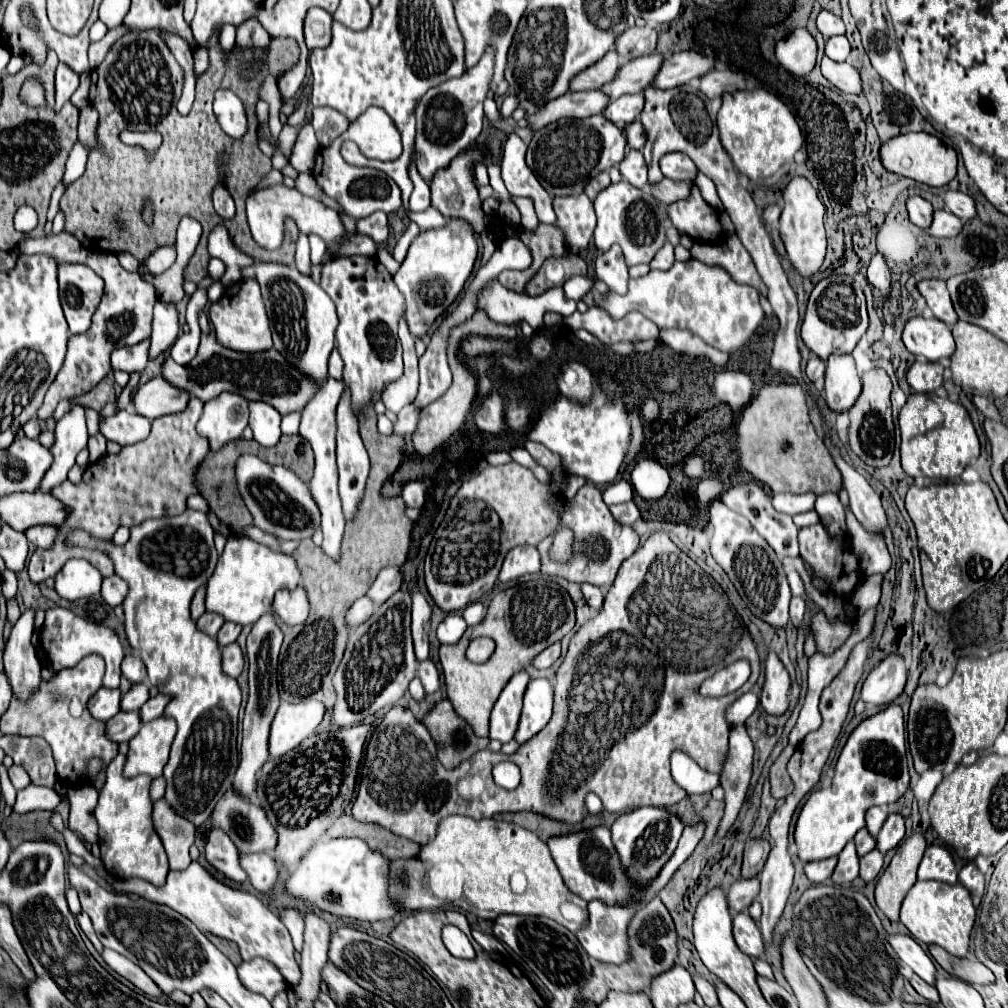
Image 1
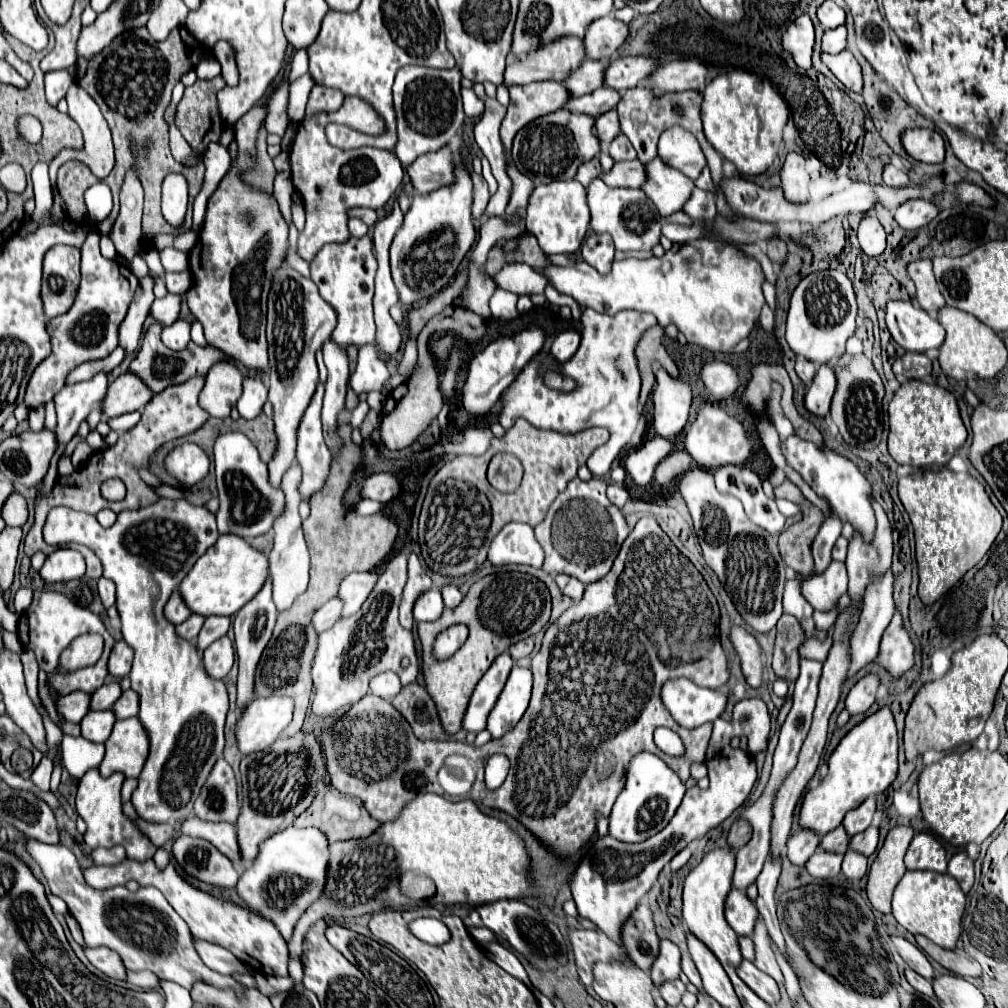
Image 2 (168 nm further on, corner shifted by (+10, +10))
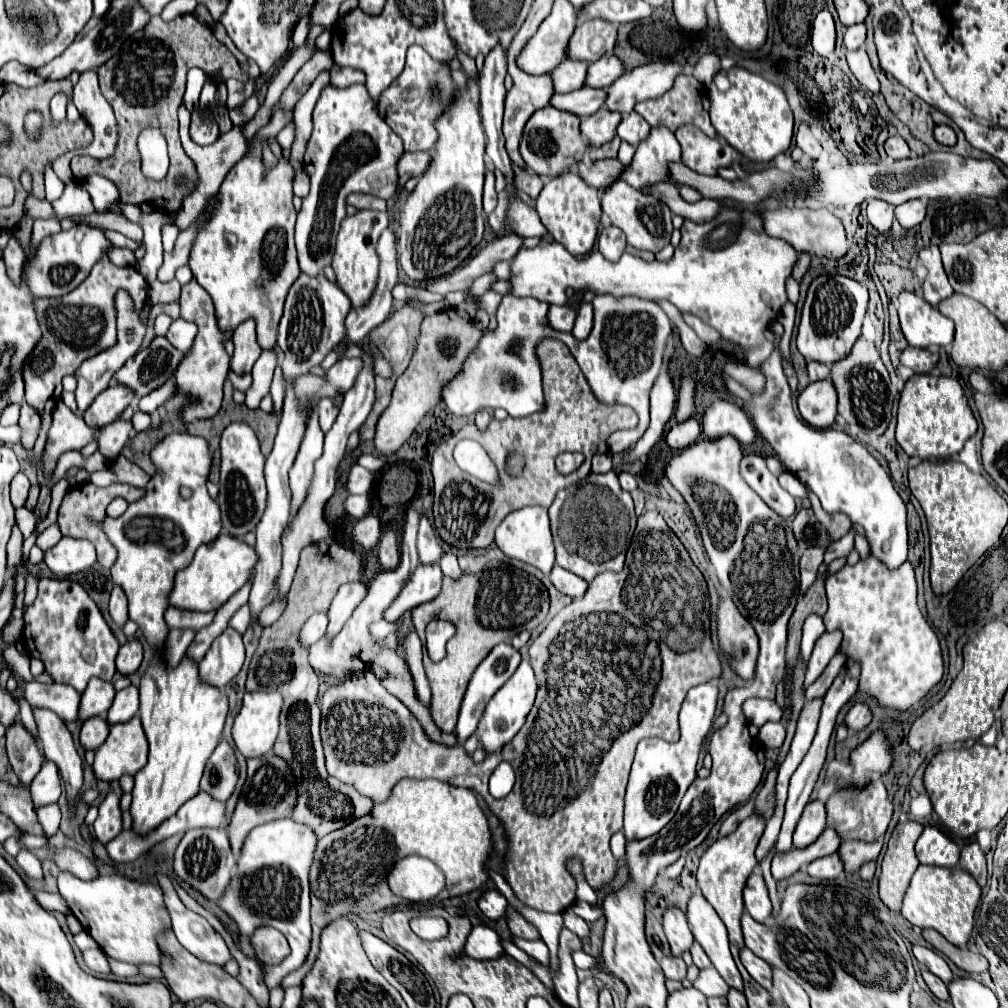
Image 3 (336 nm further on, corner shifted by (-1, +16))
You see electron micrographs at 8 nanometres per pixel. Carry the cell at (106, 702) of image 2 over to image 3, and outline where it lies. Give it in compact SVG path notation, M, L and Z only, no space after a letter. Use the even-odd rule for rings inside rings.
M92 678L88 688L82 694L80 720L92 718L92 716L104 716L108 712L108 706L112 706L114 696L116 696L116 690L114 690L112 682Z

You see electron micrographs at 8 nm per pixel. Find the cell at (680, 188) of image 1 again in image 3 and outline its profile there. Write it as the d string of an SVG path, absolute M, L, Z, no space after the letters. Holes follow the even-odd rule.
M618 158L614 160L598 160L592 164L592 168L588 170L584 164L580 164L580 176L584 178L584 182L588 182L594 188L604 188L608 184L612 184L614 180L620 178L620 174L626 170L628 166L622 164Z

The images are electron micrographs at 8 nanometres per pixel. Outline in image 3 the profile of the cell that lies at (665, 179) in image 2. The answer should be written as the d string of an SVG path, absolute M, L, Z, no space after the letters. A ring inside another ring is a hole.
M652 128L648 140L638 144L628 172L620 178L640 190L658 182L676 184L670 174L670 164L674 162L682 162L682 148L674 134L668 132L668 128Z

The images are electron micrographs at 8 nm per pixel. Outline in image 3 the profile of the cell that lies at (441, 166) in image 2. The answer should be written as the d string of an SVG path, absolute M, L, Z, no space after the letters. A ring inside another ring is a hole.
M406 152L400 158L400 188L410 180L412 176L422 176L430 166L430 154L428 152Z

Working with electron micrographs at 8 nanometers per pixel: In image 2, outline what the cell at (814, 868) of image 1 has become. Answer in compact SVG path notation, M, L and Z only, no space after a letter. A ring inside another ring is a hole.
M799 828L787 840L787 858L793 864L803 866L809 860L809 856L819 848L819 842L821 842L819 834L813 834L813 830L801 830Z

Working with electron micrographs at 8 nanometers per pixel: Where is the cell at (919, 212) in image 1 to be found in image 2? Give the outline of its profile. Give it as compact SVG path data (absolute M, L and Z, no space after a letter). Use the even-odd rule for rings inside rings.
M887 162L885 168L883 168L883 182L887 186L907 186L909 184L909 176L907 176L905 170L901 170L901 168L893 166L891 162Z

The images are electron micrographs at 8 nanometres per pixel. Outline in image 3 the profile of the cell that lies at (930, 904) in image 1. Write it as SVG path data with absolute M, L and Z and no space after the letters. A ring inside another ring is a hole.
M920 864L906 890L902 916L914 926L934 928L954 946L966 948L966 942L974 928L974 910L980 902L980 892L982 890L978 882L960 866L940 868L940 866Z

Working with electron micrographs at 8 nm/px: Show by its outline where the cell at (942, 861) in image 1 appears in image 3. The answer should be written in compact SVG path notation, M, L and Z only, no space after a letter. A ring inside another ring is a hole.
M926 826L916 842L916 856L920 864L954 868L960 858L960 848L950 838L946 838L938 828Z

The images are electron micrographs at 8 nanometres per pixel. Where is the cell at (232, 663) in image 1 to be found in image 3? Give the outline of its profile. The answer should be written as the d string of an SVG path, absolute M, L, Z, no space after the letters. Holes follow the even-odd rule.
M226 628L210 646L206 656L200 660L200 678L216 688L224 688L244 664L242 634L234 628Z

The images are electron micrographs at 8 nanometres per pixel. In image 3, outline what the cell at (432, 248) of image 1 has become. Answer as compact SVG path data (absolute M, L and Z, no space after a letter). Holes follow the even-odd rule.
M470 80L456 100L450 112L436 122L440 138L432 152L432 164L408 196L400 216L400 266L412 282L446 276L446 272L452 272L470 256L484 234L482 186L486 144L478 114L478 84Z

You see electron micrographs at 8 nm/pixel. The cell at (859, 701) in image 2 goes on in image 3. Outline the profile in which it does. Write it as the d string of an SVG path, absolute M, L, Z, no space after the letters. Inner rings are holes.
M858 702L850 708L848 716L846 716L846 726L852 730L862 730L864 726L868 726L872 720L872 710L866 702Z

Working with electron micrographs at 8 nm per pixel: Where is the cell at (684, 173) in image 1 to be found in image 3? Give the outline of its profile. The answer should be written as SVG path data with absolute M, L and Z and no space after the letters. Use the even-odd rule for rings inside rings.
M692 124L680 126L674 134L682 146L682 162L698 174L716 176L718 168L730 166L732 160L740 158L730 145L704 136L704 132Z

